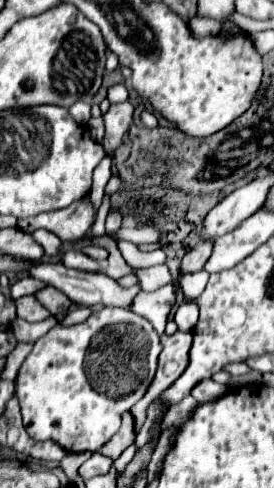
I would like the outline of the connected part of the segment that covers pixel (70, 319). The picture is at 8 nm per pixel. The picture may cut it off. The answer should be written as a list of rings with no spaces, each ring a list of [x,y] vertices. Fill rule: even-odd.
[[[78,307],[75,310],[70,310],[63,318],[63,320],[59,321],[59,324],[63,324],[64,326],[70,326],[73,324],[78,324],[86,319],[92,314],[92,311],[88,307]]]

